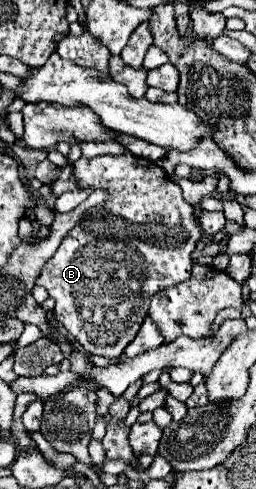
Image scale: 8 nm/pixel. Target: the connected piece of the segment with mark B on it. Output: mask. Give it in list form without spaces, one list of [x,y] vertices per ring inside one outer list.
[[[125,152],[123,156],[105,154],[91,160],[79,158],[73,164],[73,170],[81,188],[107,188],[111,198],[103,206],[89,210],[63,238],[55,256],[41,270],[37,284],[45,286],[49,296],[55,298],[55,320],[69,330],[87,354],[119,358],[125,346],[139,332],[141,322],[147,316],[151,296],[161,288],[169,288],[191,276],[191,252],[201,238],[201,228],[195,220],[193,206],[181,196],[181,188],[171,182],[159,166],[145,158],[131,152]]]

